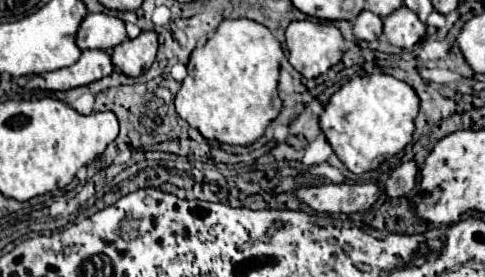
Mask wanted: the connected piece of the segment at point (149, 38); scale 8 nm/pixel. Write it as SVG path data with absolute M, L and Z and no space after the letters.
M154 30L142 32L138 38L126 38L112 50L112 62L128 76L140 76L156 60L158 34Z

